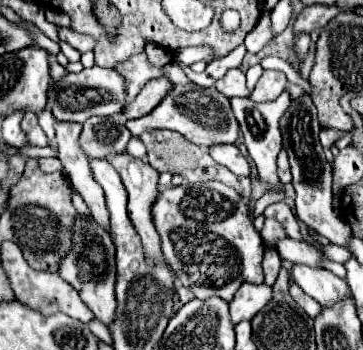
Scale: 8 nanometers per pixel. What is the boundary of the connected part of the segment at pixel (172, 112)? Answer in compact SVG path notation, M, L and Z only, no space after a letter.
M173 84L167 98L163 98L151 114L137 120L127 120L127 128L133 136L141 136L147 130L175 130L189 142L205 148L213 144L233 144L239 138L239 124L231 112L229 98L219 94L213 86L201 88L195 84Z

